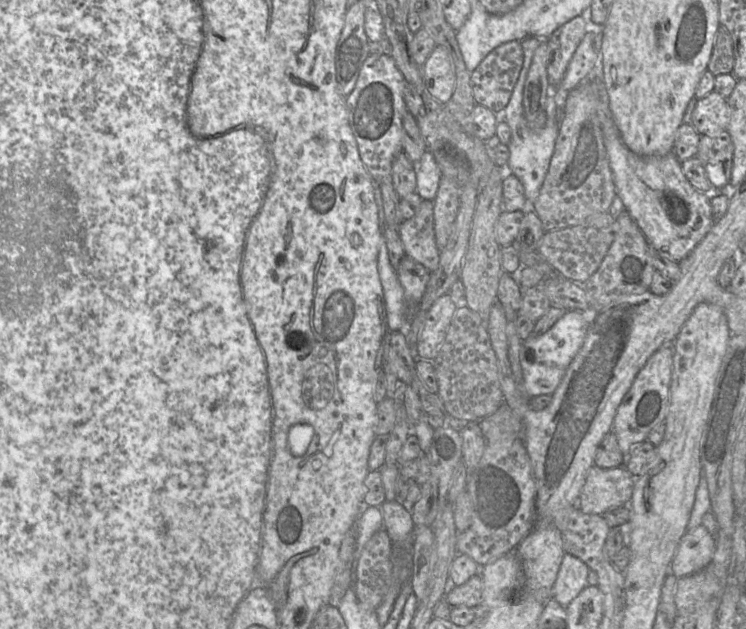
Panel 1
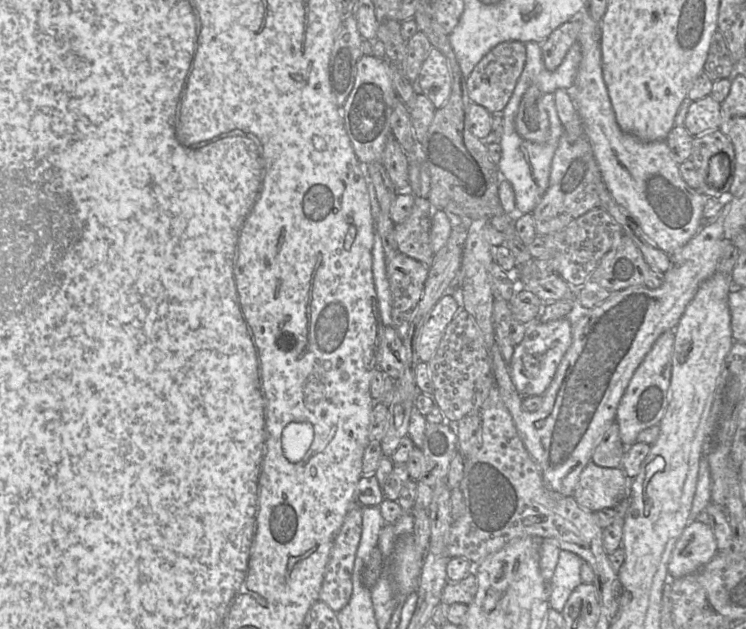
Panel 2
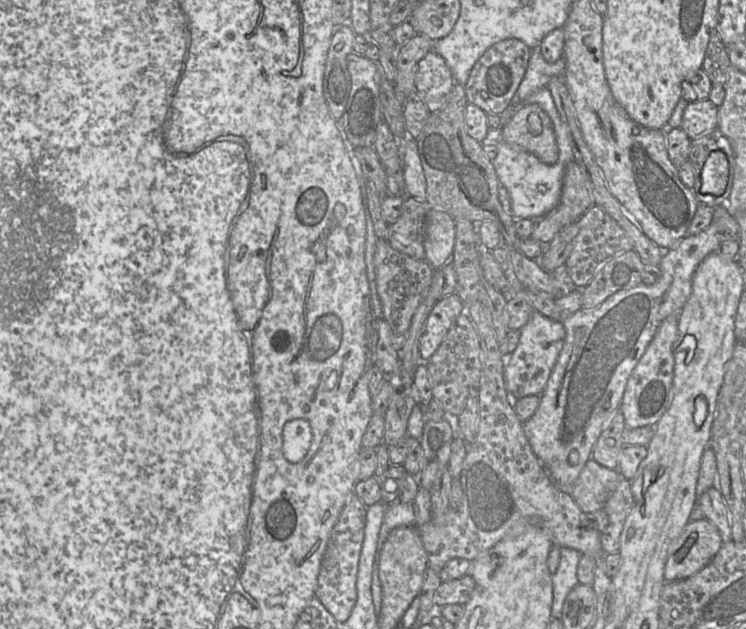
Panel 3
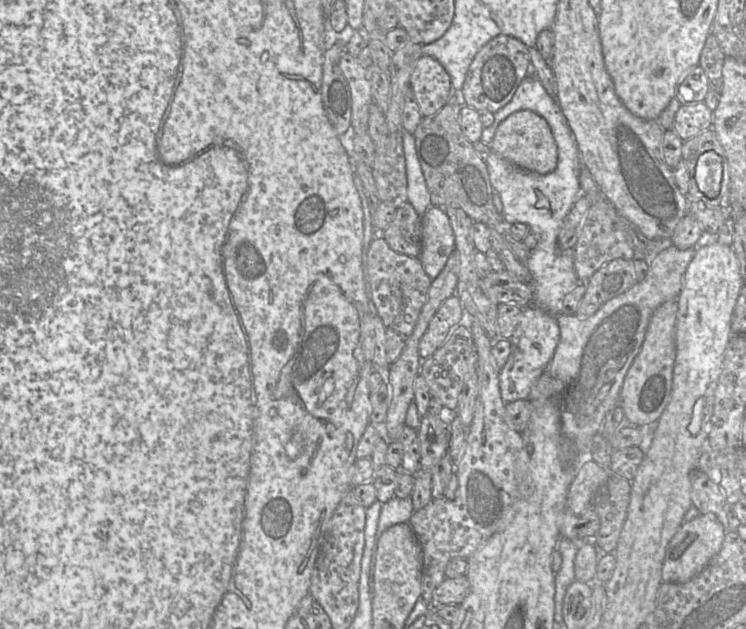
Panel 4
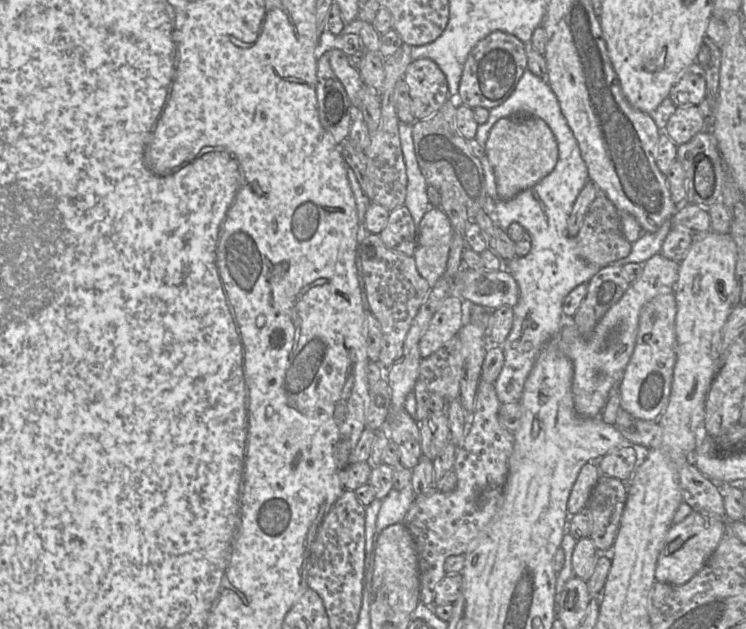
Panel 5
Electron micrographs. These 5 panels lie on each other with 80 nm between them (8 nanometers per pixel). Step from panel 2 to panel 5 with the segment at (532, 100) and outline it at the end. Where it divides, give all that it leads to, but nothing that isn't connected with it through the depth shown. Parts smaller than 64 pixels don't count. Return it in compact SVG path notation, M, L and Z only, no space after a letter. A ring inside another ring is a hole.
M535 116L499 119L492 126L484 149L494 170L497 194L504 201L536 185L553 171L558 160L558 145L551 129Z

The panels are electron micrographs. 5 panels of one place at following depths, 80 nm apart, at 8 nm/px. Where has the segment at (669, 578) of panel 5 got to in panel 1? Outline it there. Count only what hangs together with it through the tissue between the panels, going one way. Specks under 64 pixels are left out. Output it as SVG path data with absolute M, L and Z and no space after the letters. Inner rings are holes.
M704 525L686 531L677 547L670 572L681 578L705 569L711 562L716 539Z

